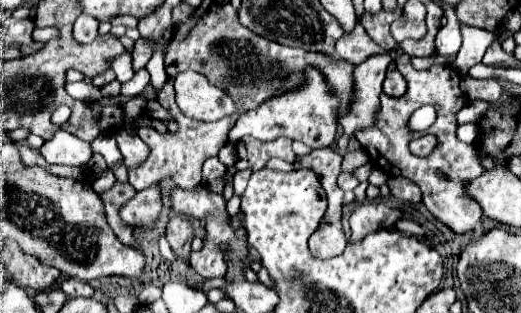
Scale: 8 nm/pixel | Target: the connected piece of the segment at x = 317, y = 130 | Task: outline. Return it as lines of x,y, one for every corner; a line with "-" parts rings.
305,67
305,87
297,87
297,91
287,91
285,95
275,95
269,101
263,101
259,107
239,113
233,129
229,131
229,141
237,143
239,139
251,135
261,141
271,141
277,137
289,137
295,141
303,141
311,149
329,147
337,135
337,107
341,99
325,87
325,75
321,71
313,71
313,67

